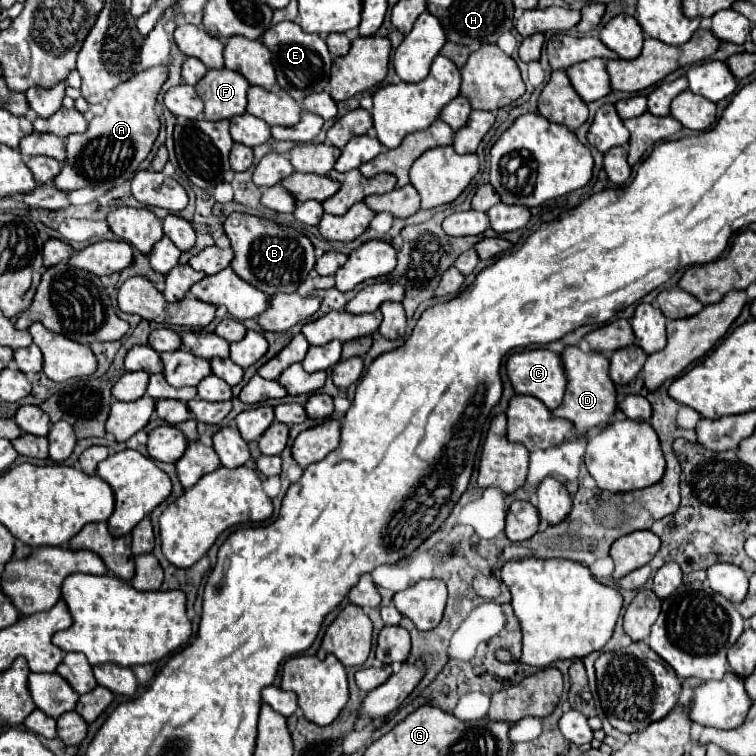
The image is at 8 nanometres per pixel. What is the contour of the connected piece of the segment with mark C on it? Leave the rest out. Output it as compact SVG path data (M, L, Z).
M526 349L520 353L512 353L506 361L506 373L516 395L534 395L548 409L556 409L562 403L566 389L566 375L562 371L562 361L558 353L550 349Z

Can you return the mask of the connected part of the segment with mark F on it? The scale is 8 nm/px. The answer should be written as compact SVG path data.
M208 69L196 83L196 91L204 101L204 117L210 121L230 119L246 111L248 81L232 69Z

